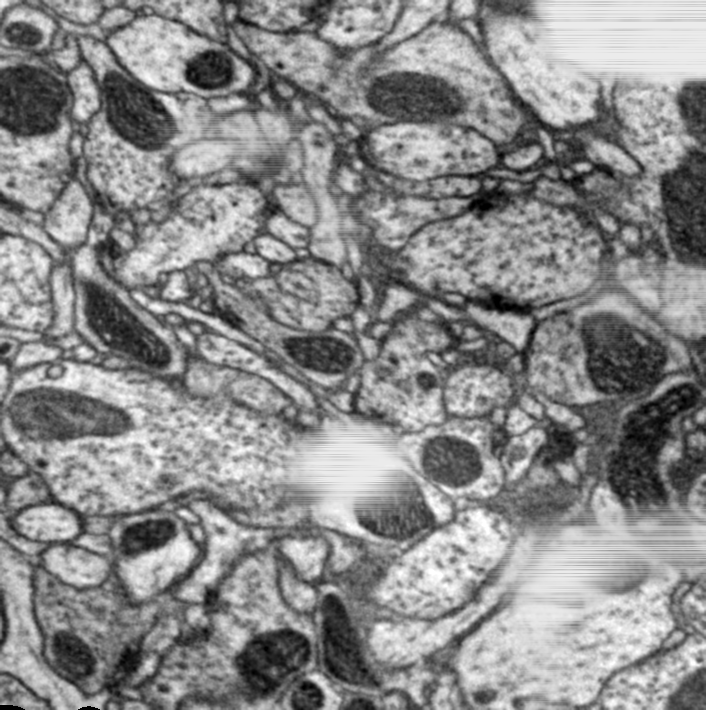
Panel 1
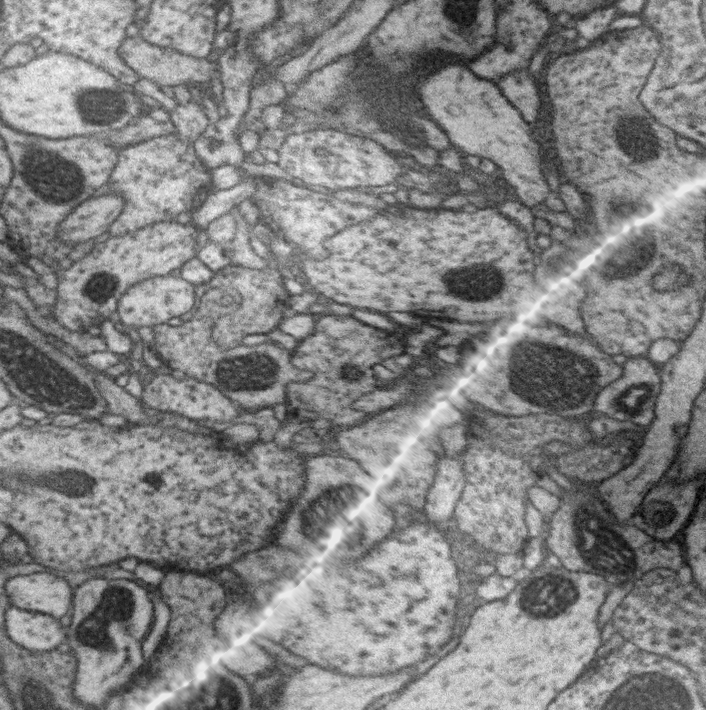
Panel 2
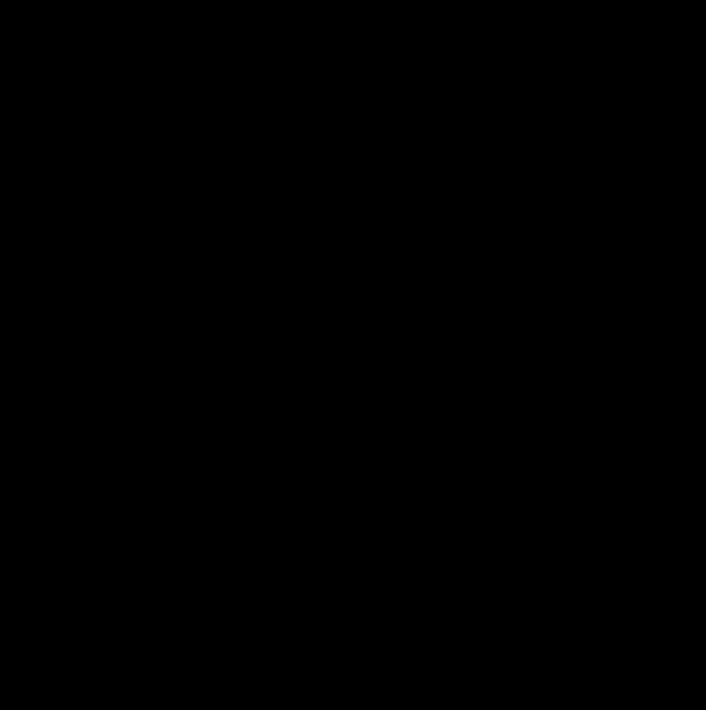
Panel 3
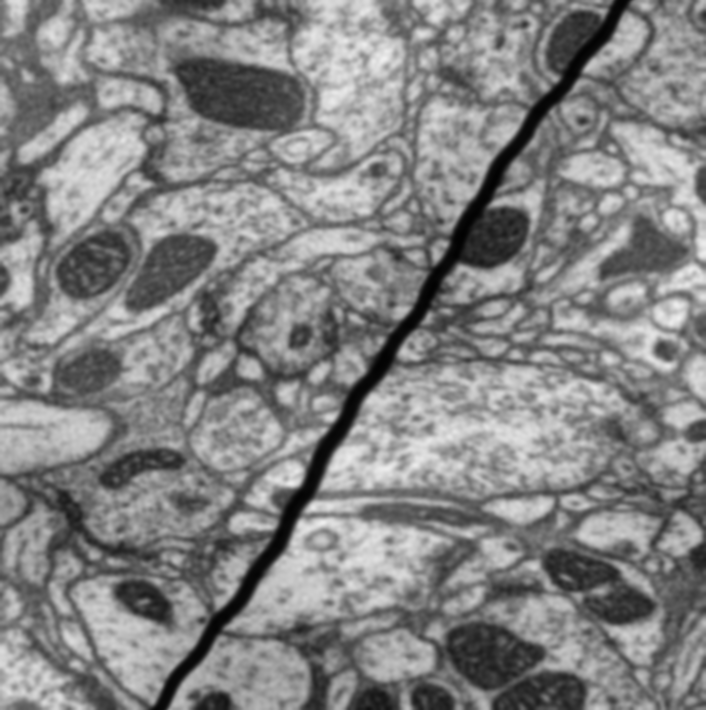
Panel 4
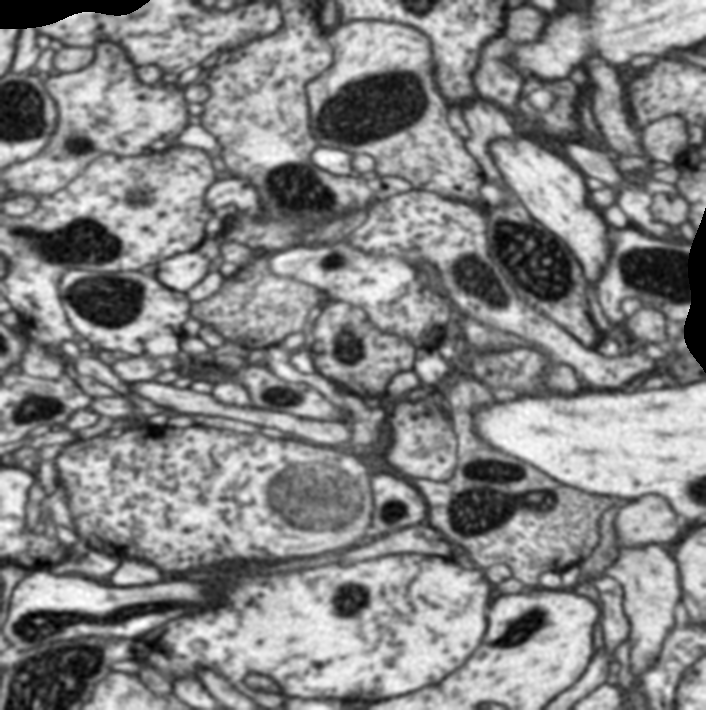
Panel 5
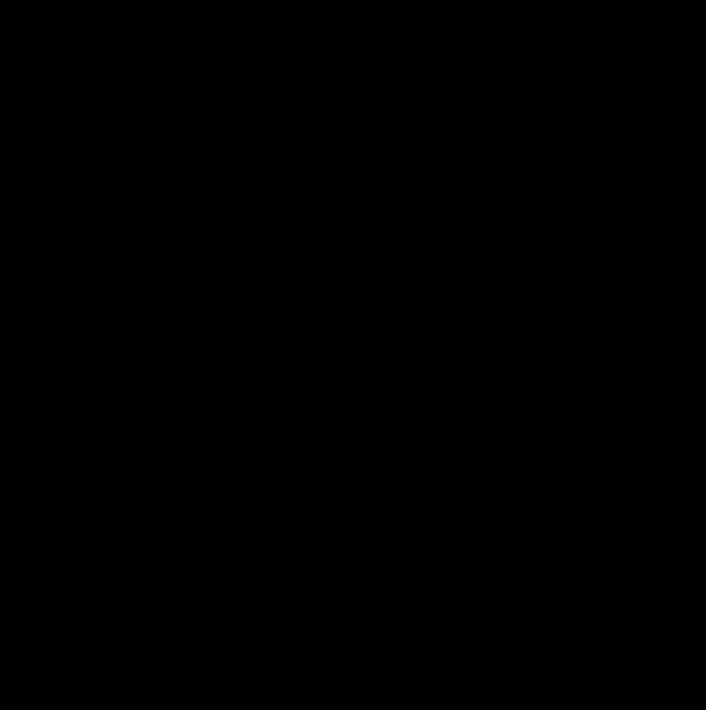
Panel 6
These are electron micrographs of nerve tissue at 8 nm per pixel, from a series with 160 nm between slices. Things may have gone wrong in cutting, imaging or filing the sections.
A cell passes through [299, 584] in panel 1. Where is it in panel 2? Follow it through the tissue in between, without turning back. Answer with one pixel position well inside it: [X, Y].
[249, 660]

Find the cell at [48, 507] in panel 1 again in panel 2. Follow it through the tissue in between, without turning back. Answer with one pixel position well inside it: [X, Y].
[46, 594]

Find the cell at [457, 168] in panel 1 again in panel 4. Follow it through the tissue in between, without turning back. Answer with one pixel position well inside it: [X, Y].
[296, 149]

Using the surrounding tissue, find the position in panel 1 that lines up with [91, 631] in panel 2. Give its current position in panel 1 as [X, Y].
[121, 568]

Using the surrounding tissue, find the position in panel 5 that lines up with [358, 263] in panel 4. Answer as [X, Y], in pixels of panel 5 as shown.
[280, 291]

